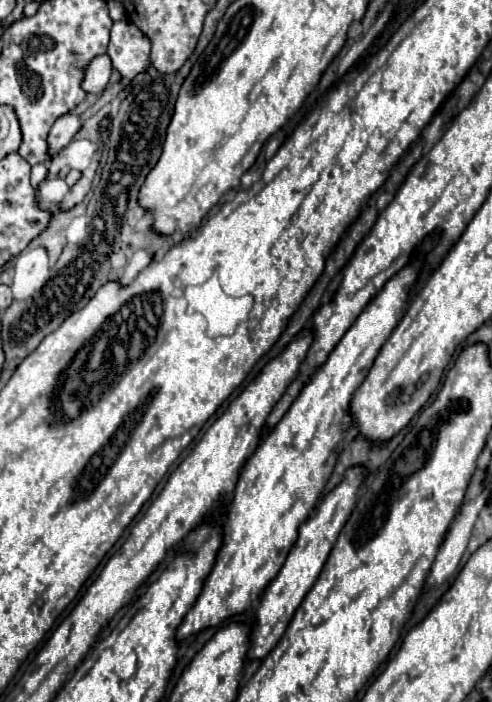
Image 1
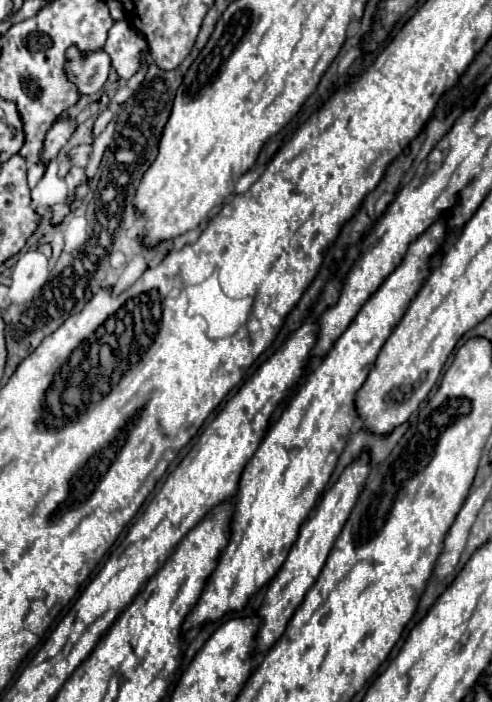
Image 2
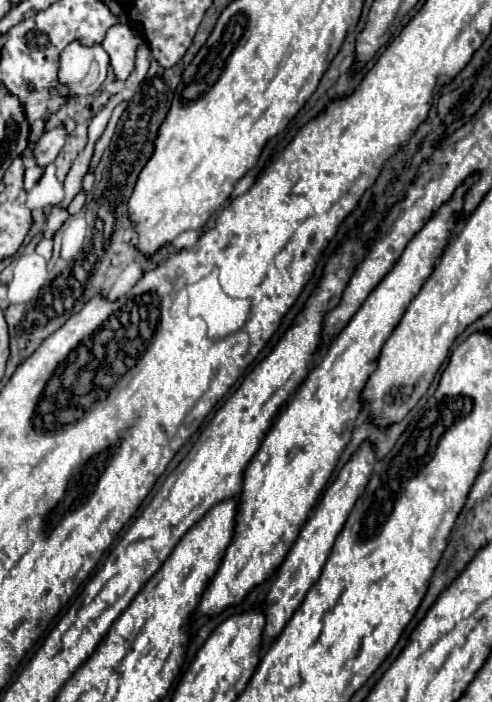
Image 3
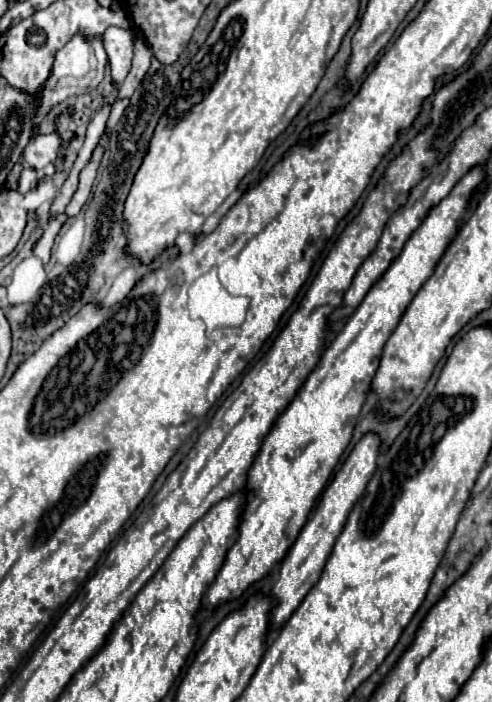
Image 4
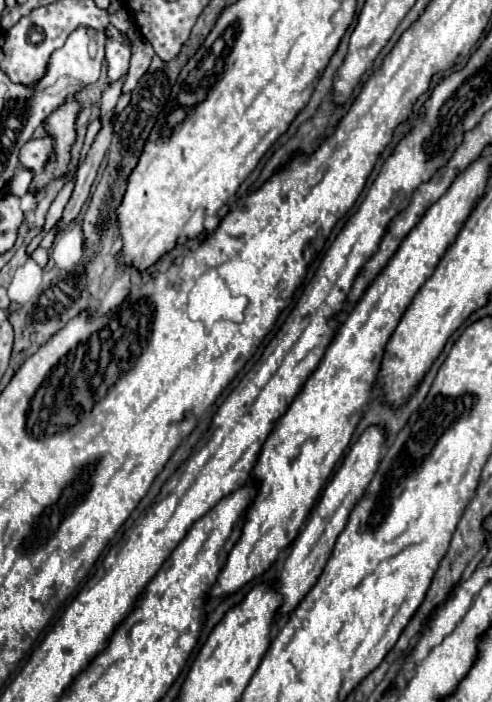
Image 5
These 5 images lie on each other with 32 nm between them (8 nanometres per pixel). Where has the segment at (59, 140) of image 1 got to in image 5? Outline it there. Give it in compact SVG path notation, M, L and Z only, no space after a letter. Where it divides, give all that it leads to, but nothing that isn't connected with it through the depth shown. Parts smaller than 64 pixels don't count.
M42 136L30 140L22 150L20 150L20 164L24 168L30 168L32 172L40 172L44 168L44 162L52 158L52 138Z

